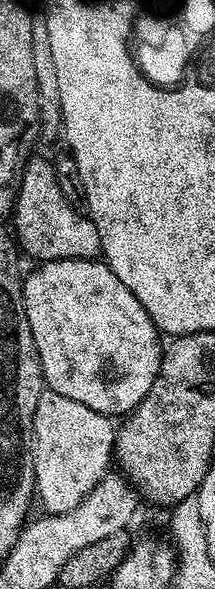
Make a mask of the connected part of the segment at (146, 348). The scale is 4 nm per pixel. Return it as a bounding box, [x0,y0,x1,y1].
[22,260,163,415]

